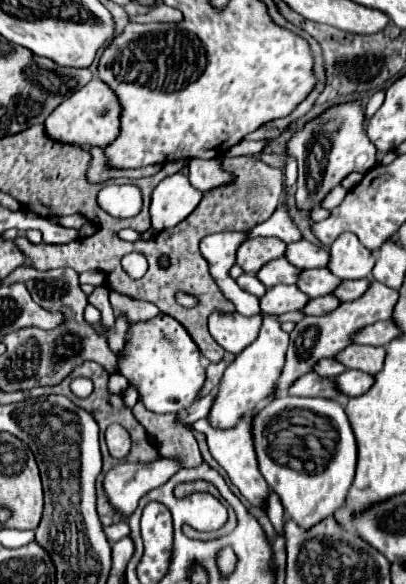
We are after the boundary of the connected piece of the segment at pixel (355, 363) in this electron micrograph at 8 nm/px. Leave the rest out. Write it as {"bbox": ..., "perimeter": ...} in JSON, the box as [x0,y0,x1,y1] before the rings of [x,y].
{"bbox":[333,344,385,374],"perimeter":[[[351,344],[351,346],[347,346],[343,352],[337,352],[333,358],[335,358],[337,362],[341,362],[345,368],[363,370],[363,372],[367,372],[367,374],[377,374],[377,372],[383,368],[385,348]]]}

